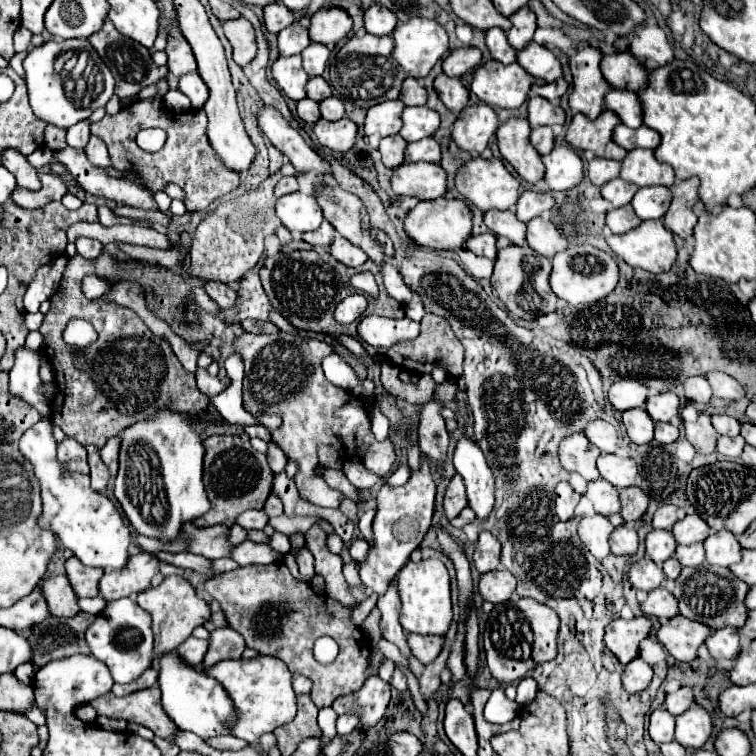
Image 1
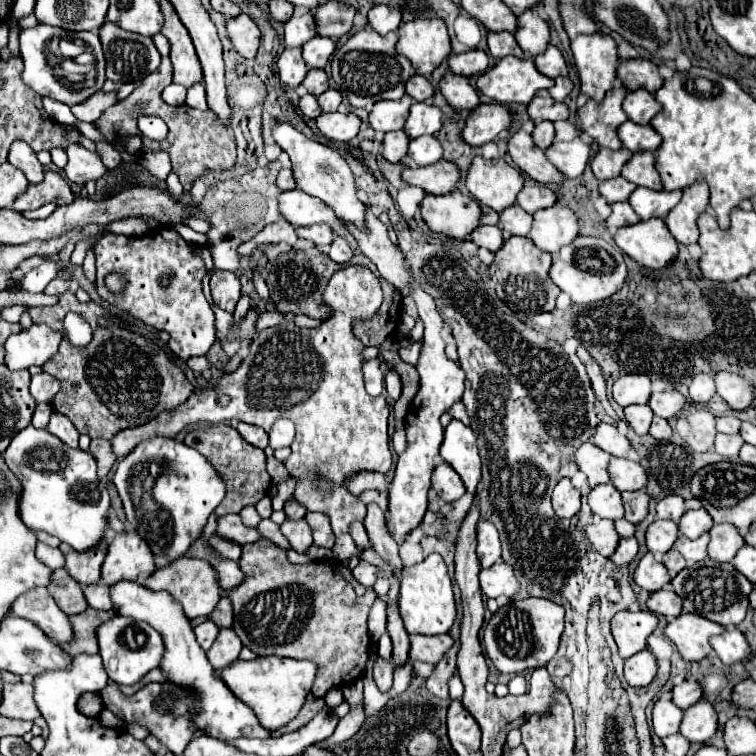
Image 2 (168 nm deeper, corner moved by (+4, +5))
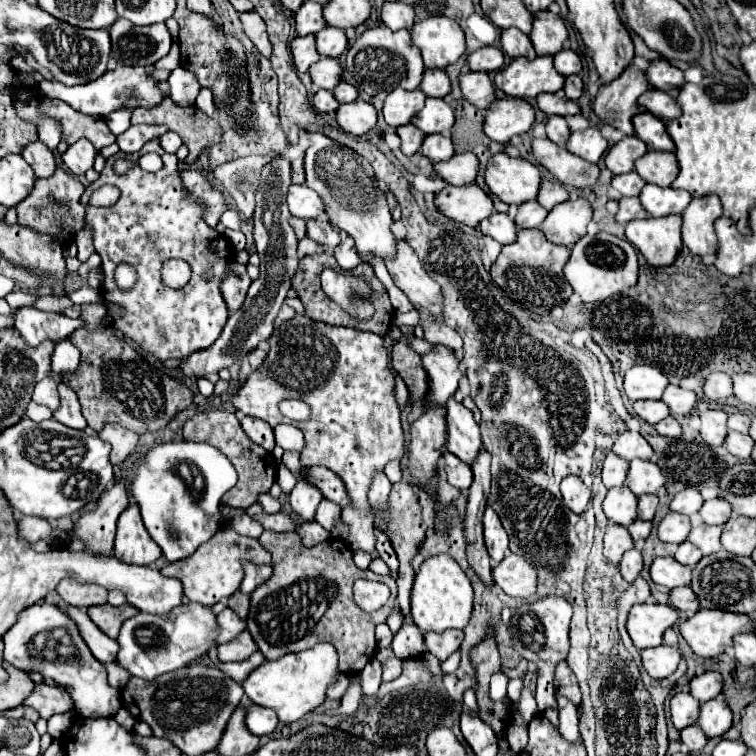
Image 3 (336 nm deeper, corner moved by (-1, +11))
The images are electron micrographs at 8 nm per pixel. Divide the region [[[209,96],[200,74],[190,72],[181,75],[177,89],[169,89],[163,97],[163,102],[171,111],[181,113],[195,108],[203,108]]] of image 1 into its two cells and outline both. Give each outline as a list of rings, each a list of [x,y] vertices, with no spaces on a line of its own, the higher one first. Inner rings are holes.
[[[197,72],[181,75],[177,88],[183,95],[190,98],[192,109],[203,108],[209,96],[209,90]]]
[[[169,89],[163,97],[163,102],[171,111],[181,113],[192,109],[189,97],[183,95],[179,89]]]

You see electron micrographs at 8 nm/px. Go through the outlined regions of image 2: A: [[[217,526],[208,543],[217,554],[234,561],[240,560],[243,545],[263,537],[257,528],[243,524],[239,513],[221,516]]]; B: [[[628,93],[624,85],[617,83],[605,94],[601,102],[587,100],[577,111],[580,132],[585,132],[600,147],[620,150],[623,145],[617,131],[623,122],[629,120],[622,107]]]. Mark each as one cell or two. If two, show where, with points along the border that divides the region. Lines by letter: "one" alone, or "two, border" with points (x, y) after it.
A: two, border (215, 533), (228, 539), (233, 539), (242, 545)
B: one

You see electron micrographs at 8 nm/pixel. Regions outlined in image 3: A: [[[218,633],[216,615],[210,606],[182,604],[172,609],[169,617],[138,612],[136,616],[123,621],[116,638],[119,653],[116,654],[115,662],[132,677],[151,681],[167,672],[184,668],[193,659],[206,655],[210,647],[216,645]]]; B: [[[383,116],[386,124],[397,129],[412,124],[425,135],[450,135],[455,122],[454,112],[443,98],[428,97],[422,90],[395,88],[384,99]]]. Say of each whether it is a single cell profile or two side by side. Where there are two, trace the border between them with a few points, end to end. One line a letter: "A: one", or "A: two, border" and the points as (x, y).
A: one
B: two, border (428, 97), (423, 102), (422, 107), (409, 120), (410, 123)

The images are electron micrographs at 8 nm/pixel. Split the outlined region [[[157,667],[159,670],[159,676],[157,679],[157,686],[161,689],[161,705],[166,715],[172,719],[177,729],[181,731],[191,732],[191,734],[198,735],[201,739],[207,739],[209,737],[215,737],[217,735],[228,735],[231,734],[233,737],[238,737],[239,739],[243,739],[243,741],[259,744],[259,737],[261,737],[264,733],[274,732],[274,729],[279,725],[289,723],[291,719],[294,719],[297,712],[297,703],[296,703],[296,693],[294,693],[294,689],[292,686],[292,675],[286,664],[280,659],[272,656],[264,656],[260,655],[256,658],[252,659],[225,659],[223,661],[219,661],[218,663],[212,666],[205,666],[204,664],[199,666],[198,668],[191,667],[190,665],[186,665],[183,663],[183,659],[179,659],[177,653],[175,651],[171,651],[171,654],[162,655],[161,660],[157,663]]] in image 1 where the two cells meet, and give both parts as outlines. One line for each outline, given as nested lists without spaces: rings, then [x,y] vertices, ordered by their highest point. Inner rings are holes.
[[[175,651],[162,655],[157,663],[157,686],[161,689],[161,705],[177,729],[191,732],[201,739],[230,734],[229,725],[235,721],[233,703],[223,687],[202,670],[191,667],[179,659]]]
[[[260,655],[252,659],[225,659],[212,666],[203,664],[198,669],[214,678],[230,697],[235,710],[235,721],[229,725],[233,737],[258,745],[262,734],[274,732],[276,727],[289,723],[296,716],[297,694],[292,689],[293,672],[276,657]]]

